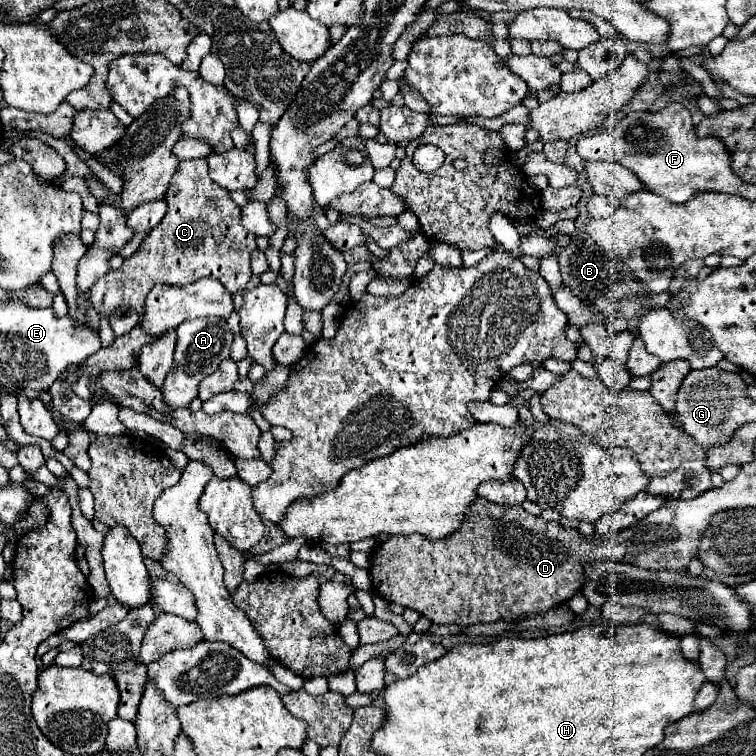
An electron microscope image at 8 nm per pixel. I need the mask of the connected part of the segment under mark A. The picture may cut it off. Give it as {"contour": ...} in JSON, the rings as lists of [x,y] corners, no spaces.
{"contour":[[[198,318],[182,322],[176,328],[176,350],[174,350],[174,366],[164,380],[164,400],[170,408],[188,408],[192,398],[198,396],[198,382],[212,374],[222,360],[230,358],[230,346],[234,342],[234,334],[228,328],[224,318]]]}

